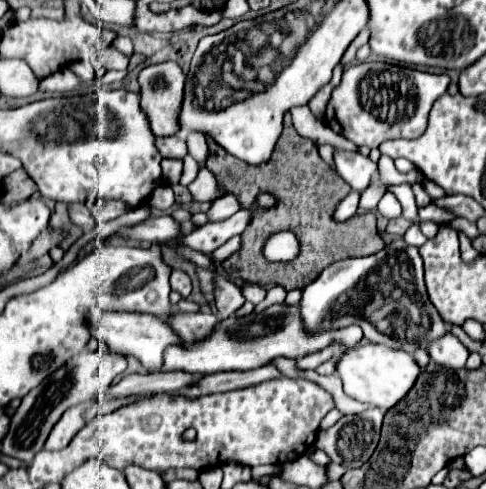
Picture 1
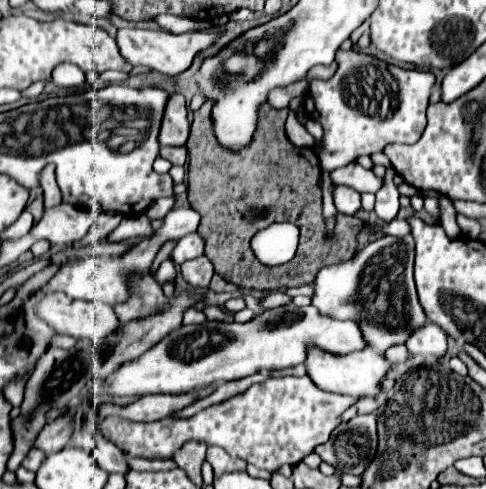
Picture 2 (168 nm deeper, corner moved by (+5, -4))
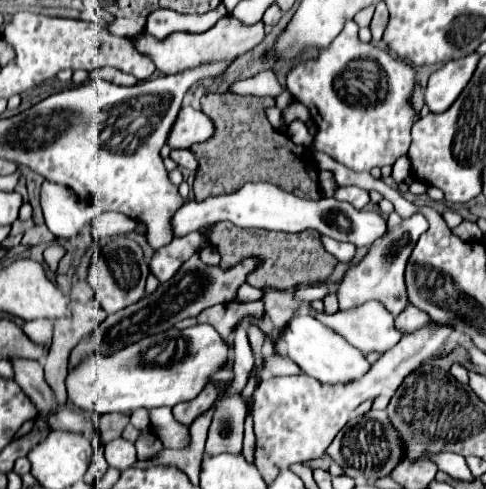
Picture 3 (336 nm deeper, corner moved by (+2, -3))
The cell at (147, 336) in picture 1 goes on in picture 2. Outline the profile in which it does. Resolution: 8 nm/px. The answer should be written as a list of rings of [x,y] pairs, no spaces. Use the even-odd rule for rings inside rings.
[[[48,294],[40,306],[38,306],[40,318],[44,318],[56,332],[74,336],[76,340],[88,338],[90,342],[102,342],[108,334],[116,334],[120,328],[120,320],[116,318],[116,312],[108,304],[98,304],[98,302],[86,302],[86,300],[70,300],[64,294]]]

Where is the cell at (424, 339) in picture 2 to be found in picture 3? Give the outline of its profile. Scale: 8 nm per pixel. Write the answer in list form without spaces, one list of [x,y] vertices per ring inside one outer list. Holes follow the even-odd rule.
[[[407,305],[407,309],[403,309],[403,313],[399,313],[395,317],[395,325],[397,329],[401,329],[401,333],[411,333],[423,325],[429,325],[431,317],[427,317],[427,313],[423,313],[421,309],[417,309],[415,305]]]

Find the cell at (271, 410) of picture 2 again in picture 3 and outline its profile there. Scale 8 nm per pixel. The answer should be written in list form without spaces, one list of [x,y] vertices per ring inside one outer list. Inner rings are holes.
[[[425,325],[415,333],[403,335],[403,339],[385,351],[359,381],[349,381],[347,385],[323,385],[305,373],[295,377],[269,377],[261,381],[253,397],[253,419],[255,437],[259,447],[273,459],[279,469],[287,469],[293,463],[307,463],[311,459],[323,457],[335,435],[345,427],[353,409],[363,401],[381,395],[387,389],[399,387],[401,381],[423,361],[429,361],[441,345],[451,335],[449,325]]]

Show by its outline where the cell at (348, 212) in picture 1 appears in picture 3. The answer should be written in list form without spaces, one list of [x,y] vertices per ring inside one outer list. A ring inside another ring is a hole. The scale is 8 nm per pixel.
[[[339,187],[335,197],[341,201],[349,201],[355,209],[363,209],[369,203],[369,193],[359,187]]]

